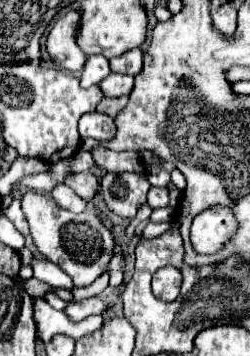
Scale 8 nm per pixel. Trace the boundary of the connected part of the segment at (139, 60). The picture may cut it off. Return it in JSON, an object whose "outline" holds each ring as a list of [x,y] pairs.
{"outline":[[[131,49],[115,59],[109,61],[113,73],[127,73],[127,75],[137,75],[143,69],[143,51],[141,49]]]}

